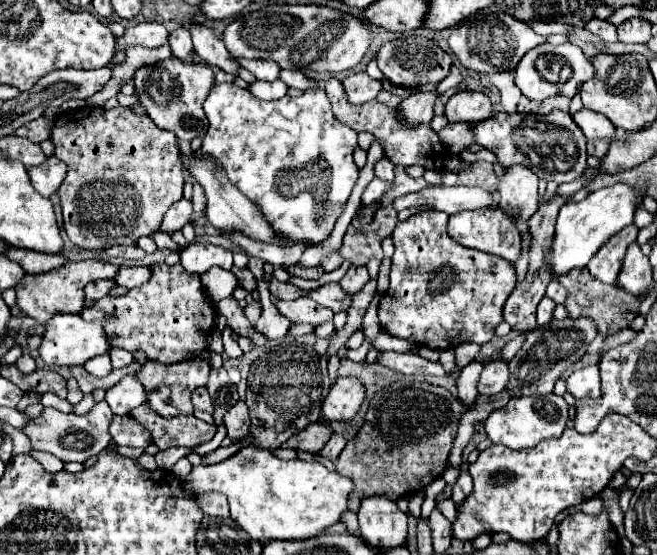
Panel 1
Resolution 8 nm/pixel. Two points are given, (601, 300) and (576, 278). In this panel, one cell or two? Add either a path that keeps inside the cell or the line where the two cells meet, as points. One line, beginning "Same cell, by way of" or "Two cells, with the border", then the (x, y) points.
Same cell, by way of (587, 289)

